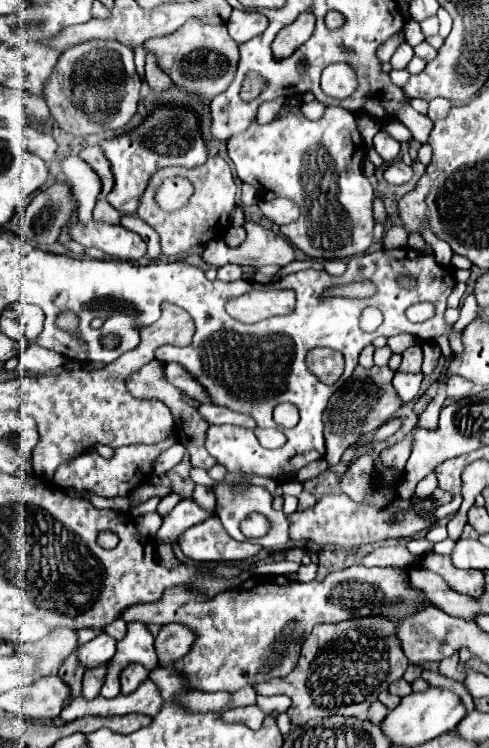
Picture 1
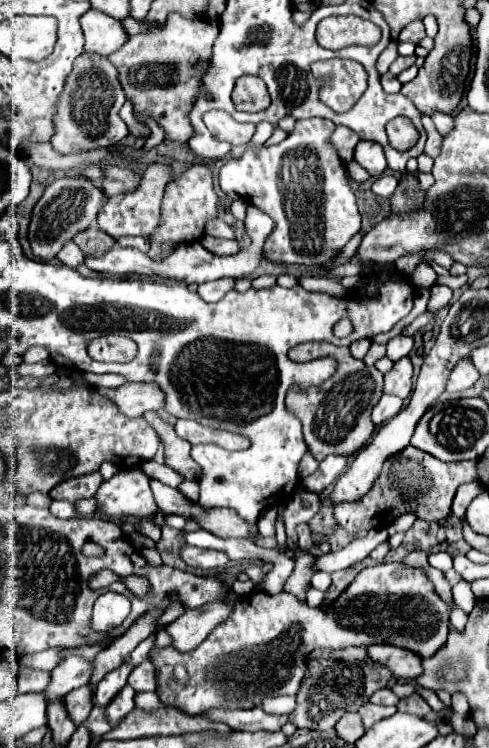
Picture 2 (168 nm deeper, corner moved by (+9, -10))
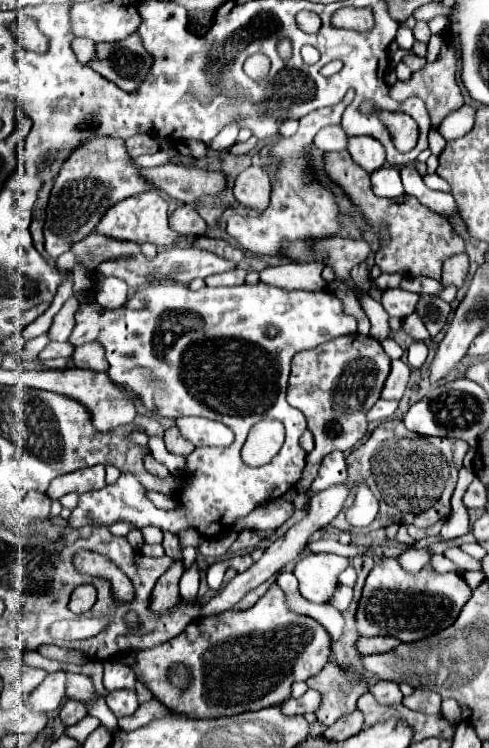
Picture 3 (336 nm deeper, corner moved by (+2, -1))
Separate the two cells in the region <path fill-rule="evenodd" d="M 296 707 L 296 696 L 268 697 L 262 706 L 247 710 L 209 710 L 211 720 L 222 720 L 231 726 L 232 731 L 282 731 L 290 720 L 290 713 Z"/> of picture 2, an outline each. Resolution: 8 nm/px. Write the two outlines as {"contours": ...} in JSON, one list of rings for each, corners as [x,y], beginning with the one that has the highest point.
{"contours":[[[[296,696],[268,697],[262,701],[266,713],[275,715],[290,714],[296,707]]],[[[262,706],[247,710],[209,710],[206,712],[211,720],[222,720],[231,726],[232,731],[282,731],[290,720],[290,714],[275,715],[266,713]]]]}

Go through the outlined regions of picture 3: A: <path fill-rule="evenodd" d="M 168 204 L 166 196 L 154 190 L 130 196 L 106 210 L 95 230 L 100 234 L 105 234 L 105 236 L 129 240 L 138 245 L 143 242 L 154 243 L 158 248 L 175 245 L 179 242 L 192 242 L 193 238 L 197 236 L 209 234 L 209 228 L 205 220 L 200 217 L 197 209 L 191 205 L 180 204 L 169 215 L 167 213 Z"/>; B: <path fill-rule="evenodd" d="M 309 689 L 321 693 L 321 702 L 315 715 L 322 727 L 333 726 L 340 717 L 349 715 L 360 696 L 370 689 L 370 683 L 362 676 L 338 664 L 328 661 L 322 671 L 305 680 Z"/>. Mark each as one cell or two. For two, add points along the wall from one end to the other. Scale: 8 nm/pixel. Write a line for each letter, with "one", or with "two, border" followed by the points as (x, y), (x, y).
A: two, border (169, 215), (169, 226), (176, 232), (188, 234), (192, 238)
B: one

